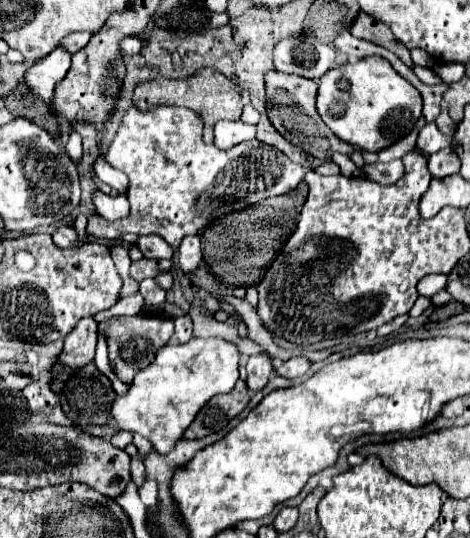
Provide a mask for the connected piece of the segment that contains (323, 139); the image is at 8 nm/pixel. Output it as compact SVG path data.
M268 71L264 75L266 79L266 115L274 129L288 139L298 149L316 149L324 157L318 159L330 159L332 153L344 153L350 155L354 149L352 145L344 145L338 137L330 133L330 129L320 121L320 115L316 113L316 89L318 83L300 75L288 75L280 71Z

